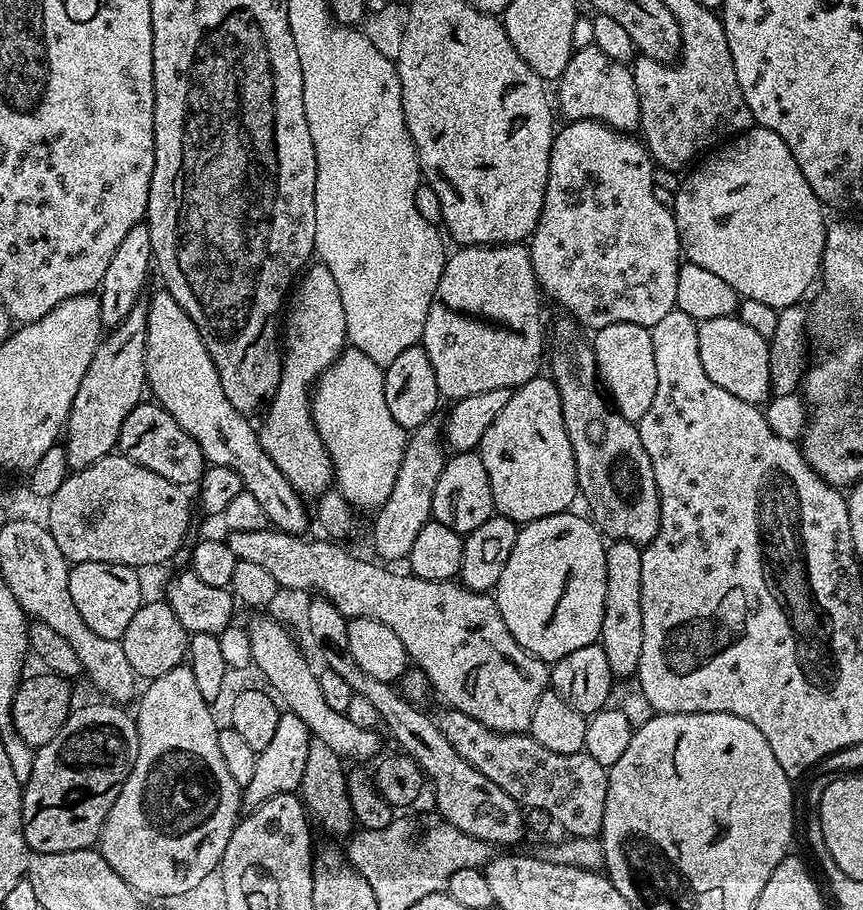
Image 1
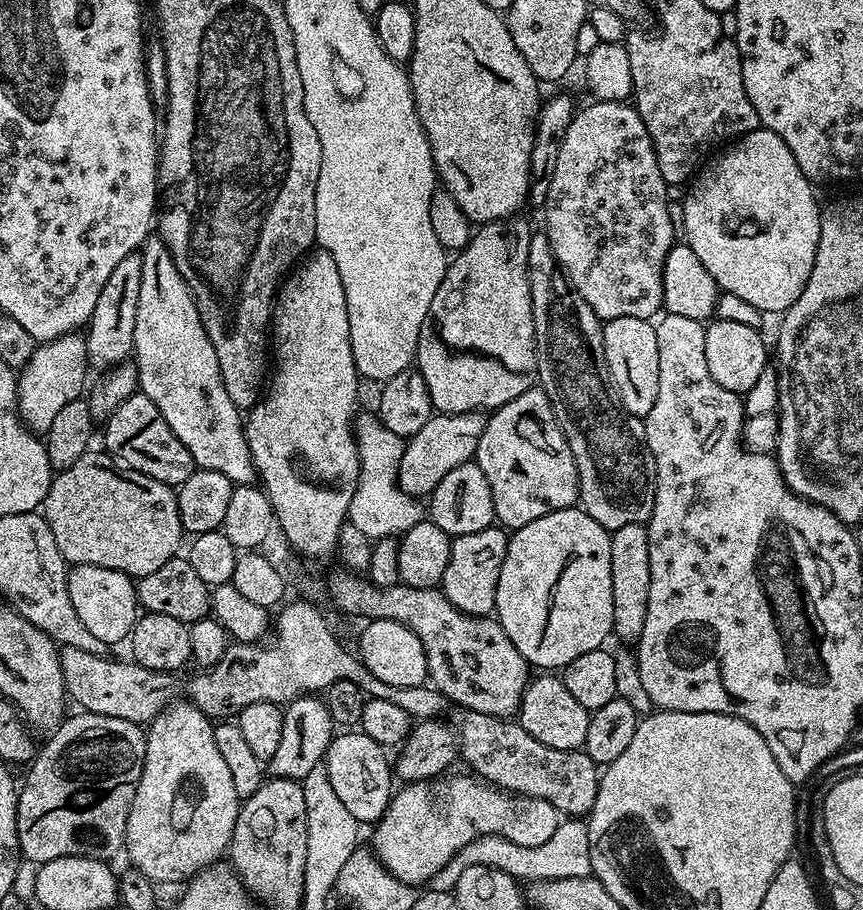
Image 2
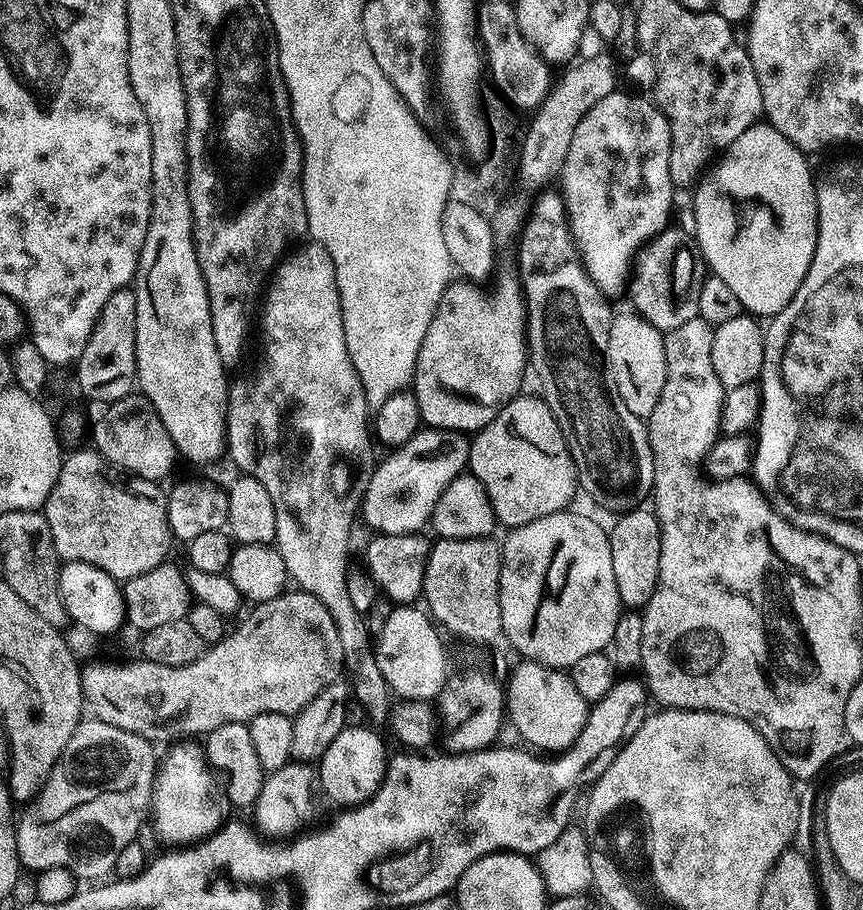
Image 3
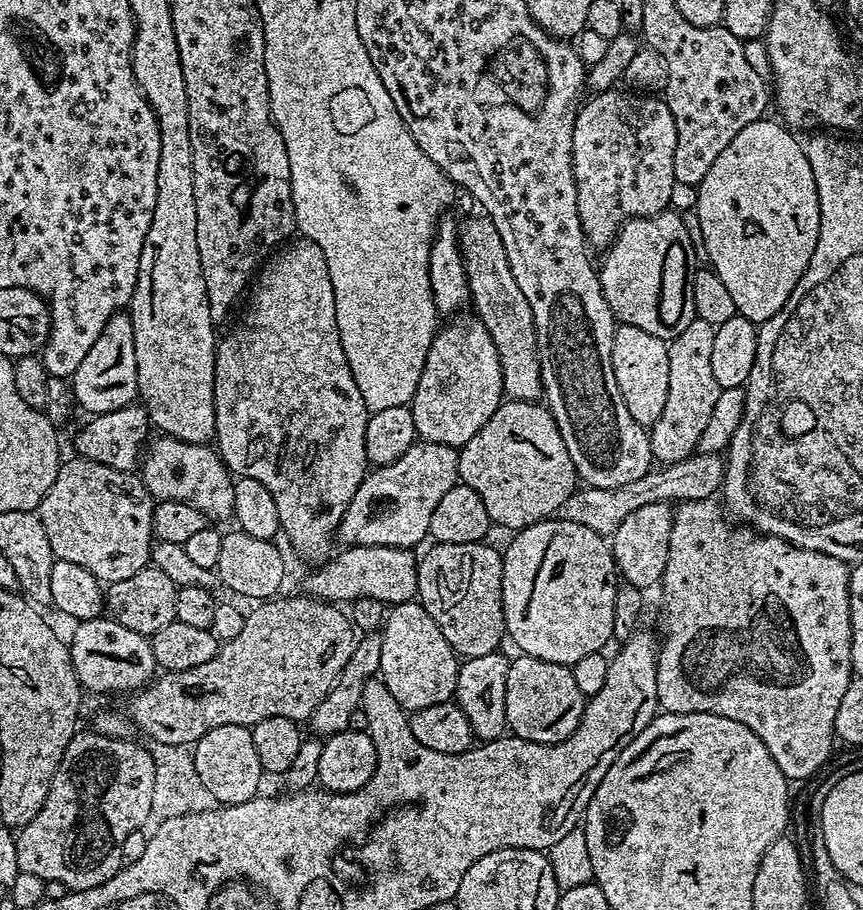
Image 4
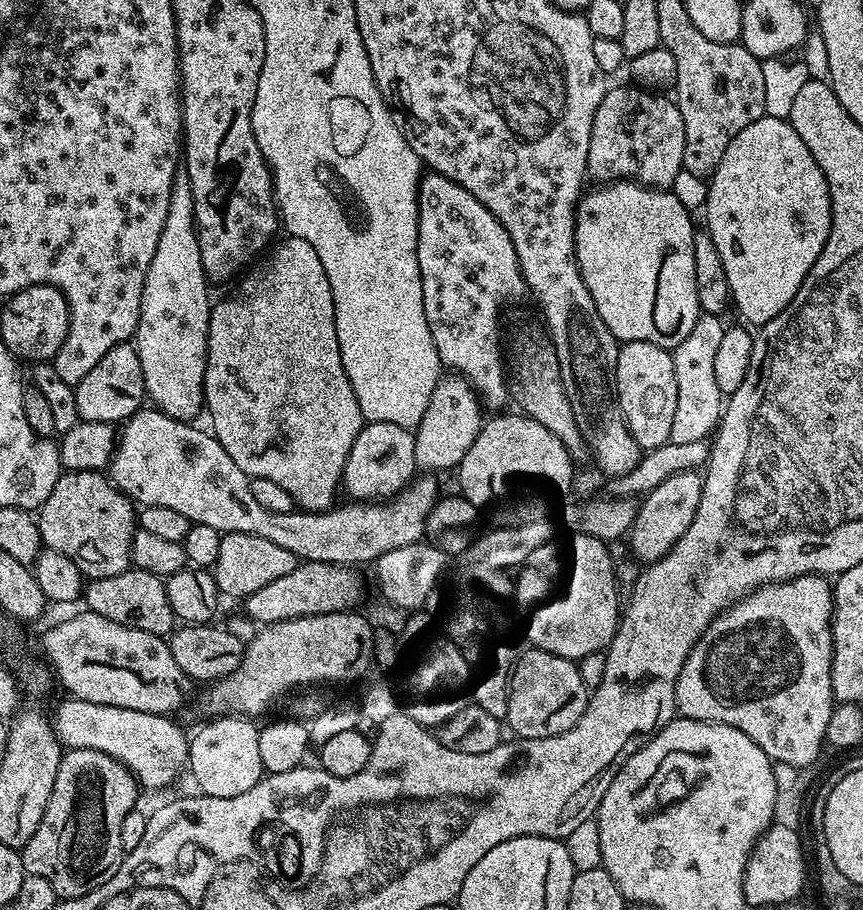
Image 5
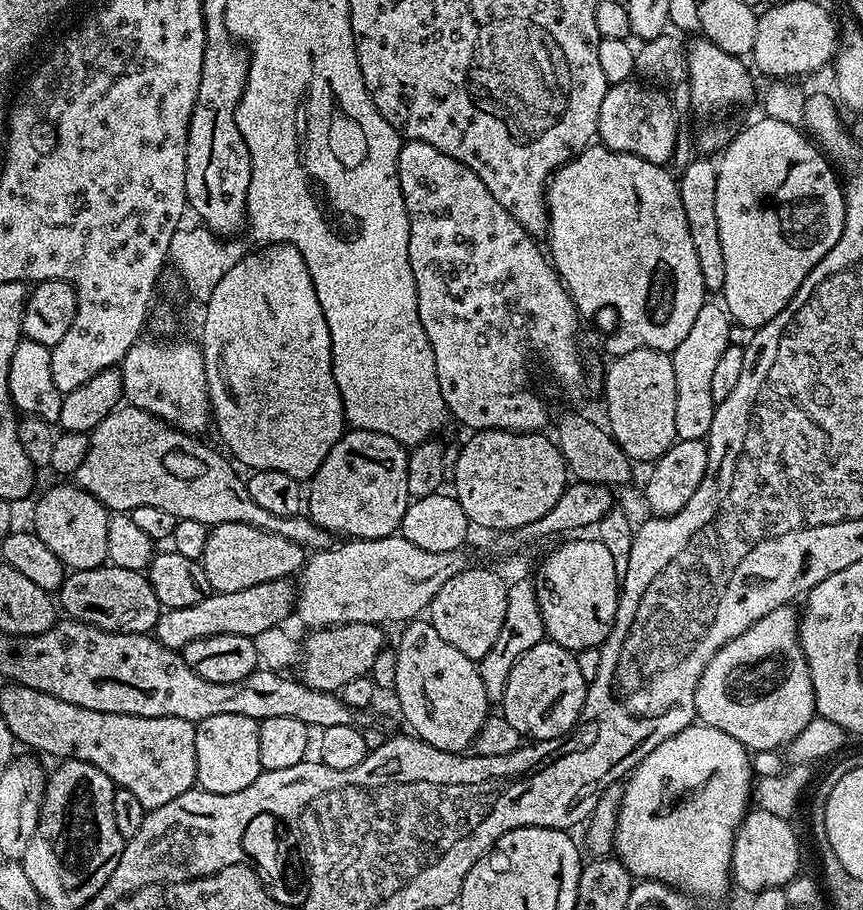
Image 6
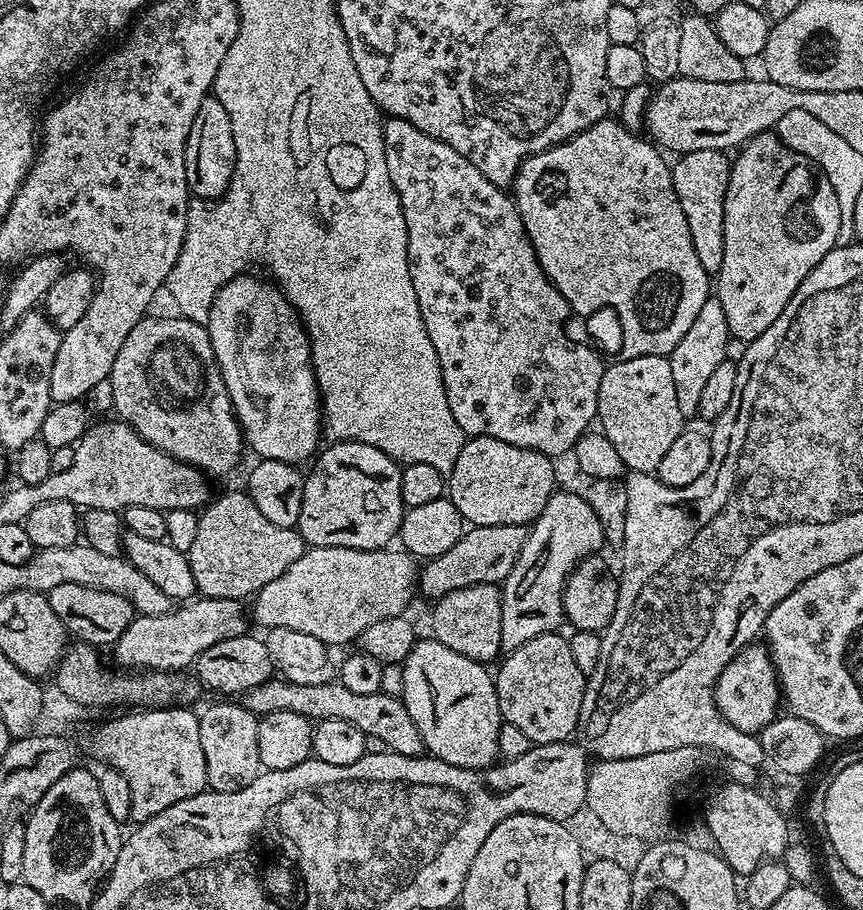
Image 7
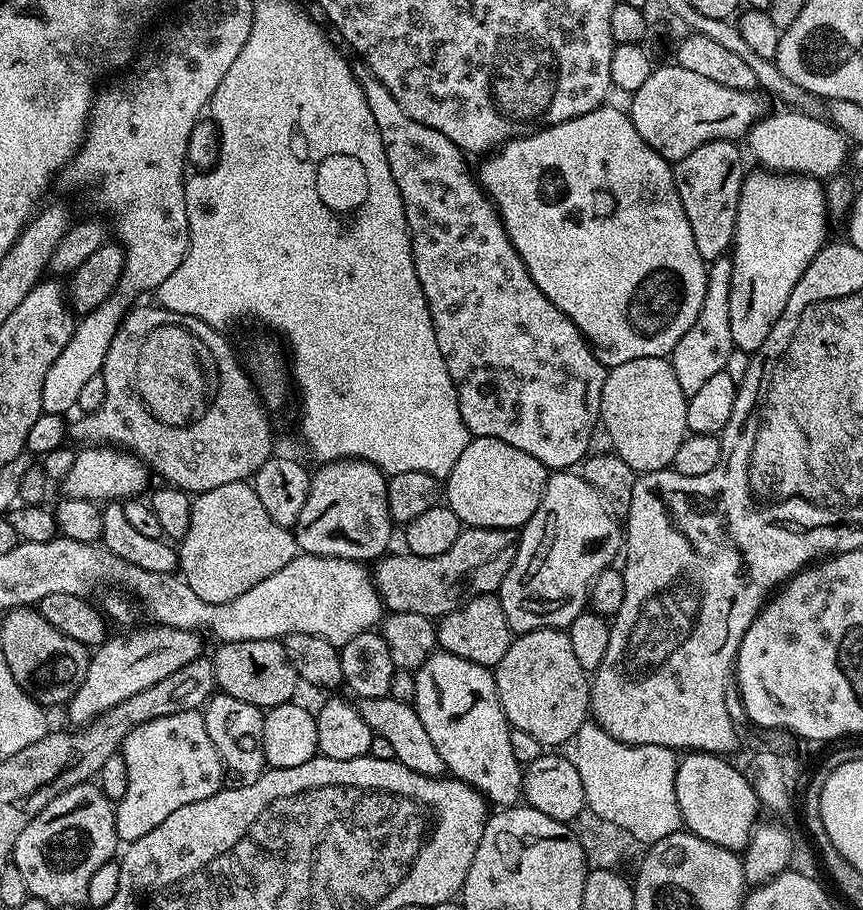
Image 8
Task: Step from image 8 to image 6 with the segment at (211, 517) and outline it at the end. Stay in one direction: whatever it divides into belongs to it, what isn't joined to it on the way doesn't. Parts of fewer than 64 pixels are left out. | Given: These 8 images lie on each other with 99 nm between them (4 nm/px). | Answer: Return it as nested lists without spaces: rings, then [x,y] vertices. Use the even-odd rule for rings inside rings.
[[[226,522],[215,525],[209,531],[202,563],[212,592],[233,592],[234,590],[246,590],[250,586],[259,586],[261,582],[274,582],[295,577],[306,563],[306,550],[290,538],[282,538],[273,532],[267,532],[242,522]]]

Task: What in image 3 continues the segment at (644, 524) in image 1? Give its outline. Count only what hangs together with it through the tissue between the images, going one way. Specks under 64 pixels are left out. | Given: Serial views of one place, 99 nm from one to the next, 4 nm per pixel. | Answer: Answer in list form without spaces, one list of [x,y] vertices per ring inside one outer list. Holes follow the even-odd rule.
[[[542,194],[538,196],[533,203],[532,210],[524,222],[524,229],[520,231],[520,239],[518,241],[520,249],[516,252],[516,260],[520,263],[520,281],[518,281],[518,284],[526,301],[526,352],[530,357],[531,371],[533,368],[536,371],[537,378],[540,379],[541,390],[539,389],[539,391],[542,393],[542,398],[550,406],[550,410],[562,430],[564,441],[568,444],[572,460],[576,463],[576,475],[583,495],[585,492],[594,503],[601,504],[604,508],[609,508],[612,514],[623,514],[632,511],[633,508],[641,507],[651,497],[652,483],[654,482],[654,454],[650,450],[650,438],[648,437],[645,421],[641,417],[630,414],[630,410],[626,410],[626,402],[622,402],[622,398],[618,398],[615,392],[610,390],[610,384],[606,379],[604,370],[604,353],[598,340],[596,344],[596,336],[592,333],[600,332],[600,334],[607,334],[612,325],[613,309],[608,309],[609,301],[603,293],[600,293],[596,284],[589,279],[588,273],[579,261],[576,248],[573,247],[571,236],[568,233],[568,216],[564,213],[564,200],[558,194],[548,195]]]

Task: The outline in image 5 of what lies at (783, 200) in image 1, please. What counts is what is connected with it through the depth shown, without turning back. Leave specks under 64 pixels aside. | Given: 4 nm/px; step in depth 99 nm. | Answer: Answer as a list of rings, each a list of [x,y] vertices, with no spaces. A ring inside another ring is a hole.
[[[765,114],[758,122],[750,122],[722,154],[722,162],[712,171],[708,184],[708,197],[704,200],[706,231],[718,246],[718,258],[726,266],[726,282],[730,282],[731,303],[740,316],[752,326],[770,322],[798,294],[810,266],[822,254],[826,238],[832,229],[830,190],[826,178],[814,162],[814,154],[806,150],[806,142],[798,138],[787,120]]]

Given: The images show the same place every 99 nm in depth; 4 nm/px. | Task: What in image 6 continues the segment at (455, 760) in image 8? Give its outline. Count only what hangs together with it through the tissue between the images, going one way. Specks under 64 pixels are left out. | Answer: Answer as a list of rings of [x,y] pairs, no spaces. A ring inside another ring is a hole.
[[[417,618],[404,630],[400,645],[394,648],[397,654],[394,695],[405,722],[415,735],[438,750],[463,753],[471,749],[490,715],[477,661],[466,658],[462,650],[454,650],[427,619]]]

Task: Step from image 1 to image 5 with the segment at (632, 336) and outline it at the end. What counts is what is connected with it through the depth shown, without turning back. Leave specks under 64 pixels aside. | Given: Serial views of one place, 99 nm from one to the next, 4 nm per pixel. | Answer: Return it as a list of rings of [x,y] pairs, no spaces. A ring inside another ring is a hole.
[[[633,340],[621,343],[619,349],[620,353],[616,359],[616,397],[634,442],[638,442],[642,450],[669,443],[670,425],[674,420],[674,406],[678,404],[678,382],[674,378],[672,352],[650,342],[634,342]]]

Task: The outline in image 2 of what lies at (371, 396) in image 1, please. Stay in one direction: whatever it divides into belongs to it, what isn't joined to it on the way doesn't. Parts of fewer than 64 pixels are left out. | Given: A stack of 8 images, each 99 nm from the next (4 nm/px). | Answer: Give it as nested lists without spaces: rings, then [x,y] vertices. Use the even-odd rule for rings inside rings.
[[[357,415],[354,421],[356,445],[360,455],[360,477],[354,490],[356,504],[360,504],[360,530],[372,541],[399,538],[411,530],[418,521],[425,519],[426,512],[415,499],[409,498],[399,486],[400,463],[404,453],[405,437],[386,430],[379,415]]]

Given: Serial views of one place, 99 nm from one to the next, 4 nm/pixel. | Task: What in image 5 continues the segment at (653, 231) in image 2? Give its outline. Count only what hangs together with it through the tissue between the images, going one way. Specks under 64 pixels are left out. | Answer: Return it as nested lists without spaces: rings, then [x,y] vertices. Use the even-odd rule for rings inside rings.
[[[639,86],[630,88],[609,87],[604,93],[602,102],[594,114],[594,124],[590,130],[590,152],[588,154],[587,175],[596,182],[615,182],[634,180],[638,184],[647,184],[650,188],[673,187],[679,176],[682,176],[684,163],[682,150],[686,150],[686,130],[682,126],[682,114],[675,99],[653,94]]]

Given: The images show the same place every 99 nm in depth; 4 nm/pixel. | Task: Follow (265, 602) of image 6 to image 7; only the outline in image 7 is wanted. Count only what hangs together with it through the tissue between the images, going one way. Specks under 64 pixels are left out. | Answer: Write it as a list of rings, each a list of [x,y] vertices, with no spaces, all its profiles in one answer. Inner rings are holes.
[[[205,596],[181,603],[166,614],[137,615],[127,630],[116,640],[115,663],[120,666],[131,666],[136,670],[161,672],[191,669],[202,654],[202,650],[210,650],[210,646],[226,642],[226,638],[249,635],[250,616],[244,606],[239,600]]]

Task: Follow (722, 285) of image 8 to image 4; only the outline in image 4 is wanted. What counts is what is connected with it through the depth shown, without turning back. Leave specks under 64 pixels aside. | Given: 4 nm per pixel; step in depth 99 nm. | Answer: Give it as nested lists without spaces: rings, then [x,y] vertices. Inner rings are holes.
[[[695,319],[668,344],[670,394],[666,394],[662,418],[658,418],[650,429],[652,454],[661,465],[673,464],[693,455],[697,451],[702,430],[706,430],[706,422],[710,422],[710,414],[714,414],[714,402],[718,402],[721,390],[718,382],[714,382],[710,367],[715,333],[716,325]]]

